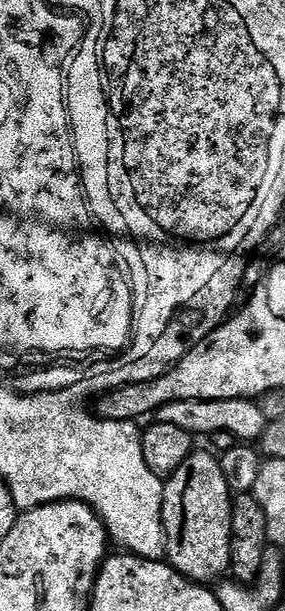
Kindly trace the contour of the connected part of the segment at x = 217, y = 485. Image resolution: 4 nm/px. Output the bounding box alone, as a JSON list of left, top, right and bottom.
[163,452,233,583]

